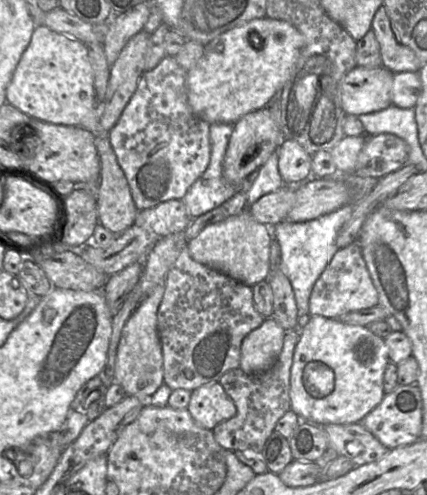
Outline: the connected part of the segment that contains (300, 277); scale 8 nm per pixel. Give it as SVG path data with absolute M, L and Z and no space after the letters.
M338 173L335 174L333 177L326 177L326 178L340 178L348 187L351 201L348 204L345 204L344 206L340 207L339 209L330 212L328 214L322 215L316 219L310 220L310 221L304 221L304 222L288 222L283 221L274 227L271 227L273 239L277 240L280 249L281 249L281 263L280 263L280 269L284 272L284 274L289 279L294 296L295 301L298 309L298 315L309 315L309 298L312 291L312 288L316 282L316 280L319 278L321 273L324 271L330 260L332 259L333 255L337 251L336 246L336 237L343 226L343 224L349 219L351 216L356 201L361 200L364 198L371 189L375 186L376 182L379 178L373 178L373 177L359 177L355 175L354 173Z

